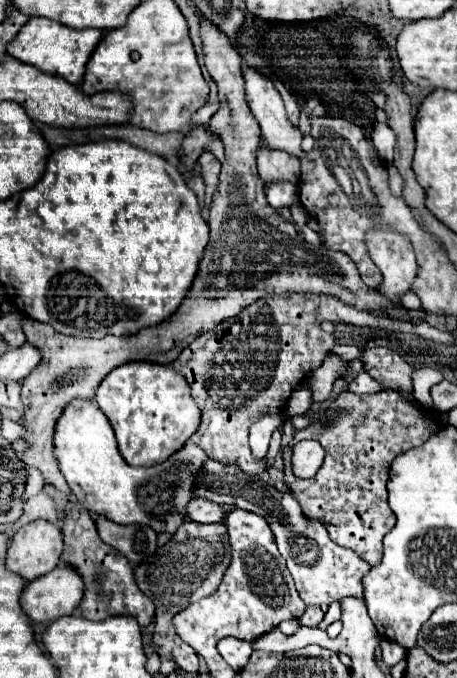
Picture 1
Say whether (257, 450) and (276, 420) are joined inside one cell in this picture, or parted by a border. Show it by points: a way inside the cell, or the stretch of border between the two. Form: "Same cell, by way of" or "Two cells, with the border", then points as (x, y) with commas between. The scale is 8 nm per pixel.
Same cell, by way of (258, 446)

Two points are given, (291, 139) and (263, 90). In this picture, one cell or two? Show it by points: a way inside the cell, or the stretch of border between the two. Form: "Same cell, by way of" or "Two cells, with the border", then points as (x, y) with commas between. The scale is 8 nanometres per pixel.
Same cell, by way of (279, 115)

